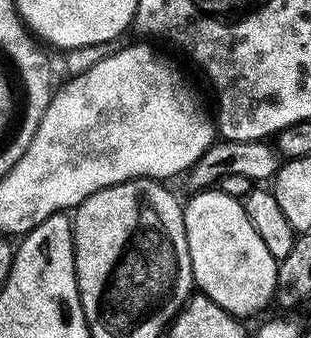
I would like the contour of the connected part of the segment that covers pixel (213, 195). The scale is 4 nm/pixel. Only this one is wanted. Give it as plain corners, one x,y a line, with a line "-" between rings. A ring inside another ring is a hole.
200,191
192,202
184,205
186,239
190,243
190,259
196,276
196,288
203,296
210,298
218,307
237,319
249,319
260,313
268,304
275,302
280,288
280,262
270,255
262,235
254,231
250,215
244,210
244,201
236,201
230,195
219,191

